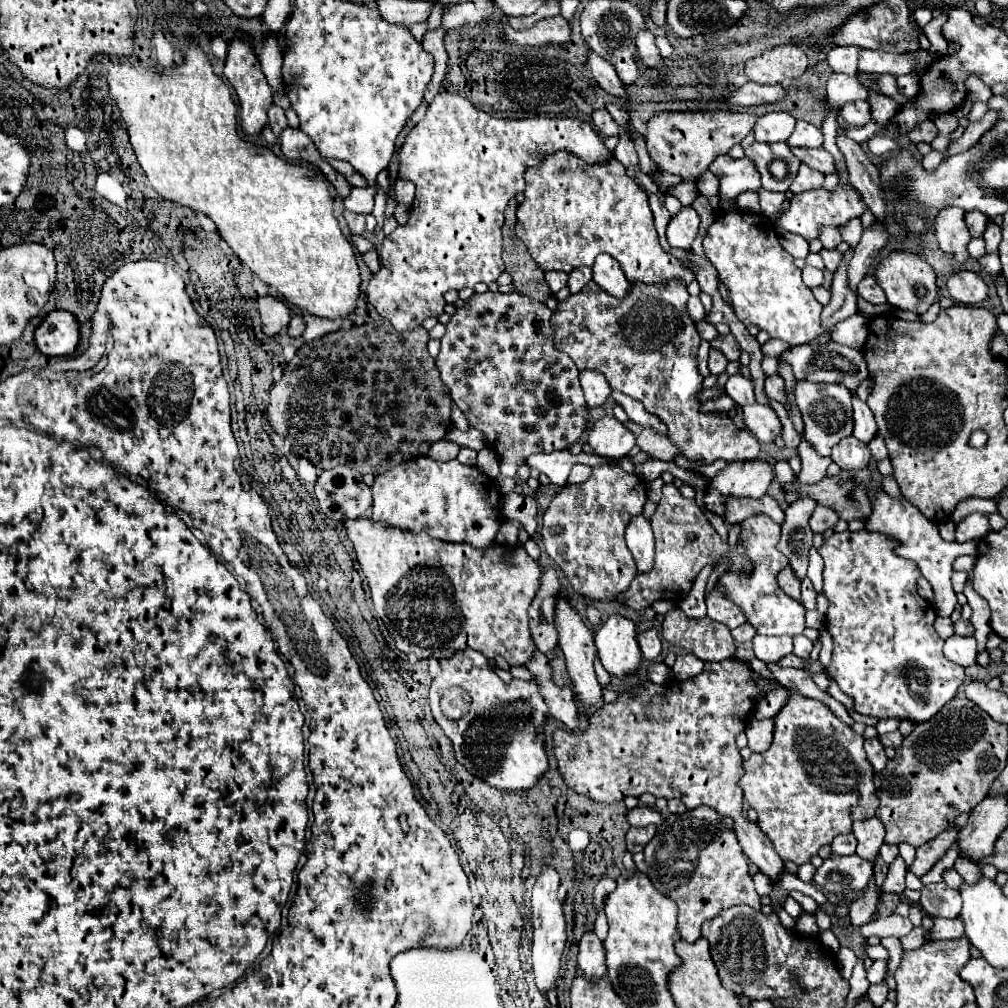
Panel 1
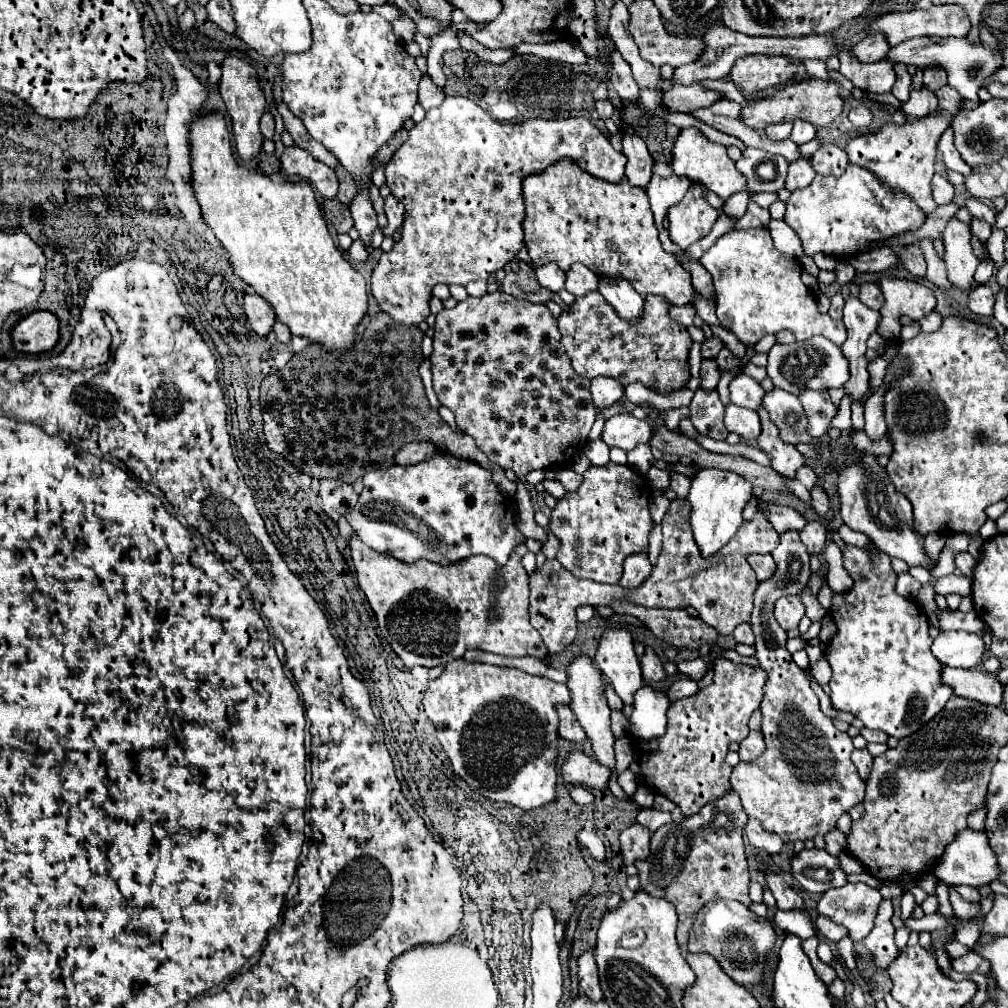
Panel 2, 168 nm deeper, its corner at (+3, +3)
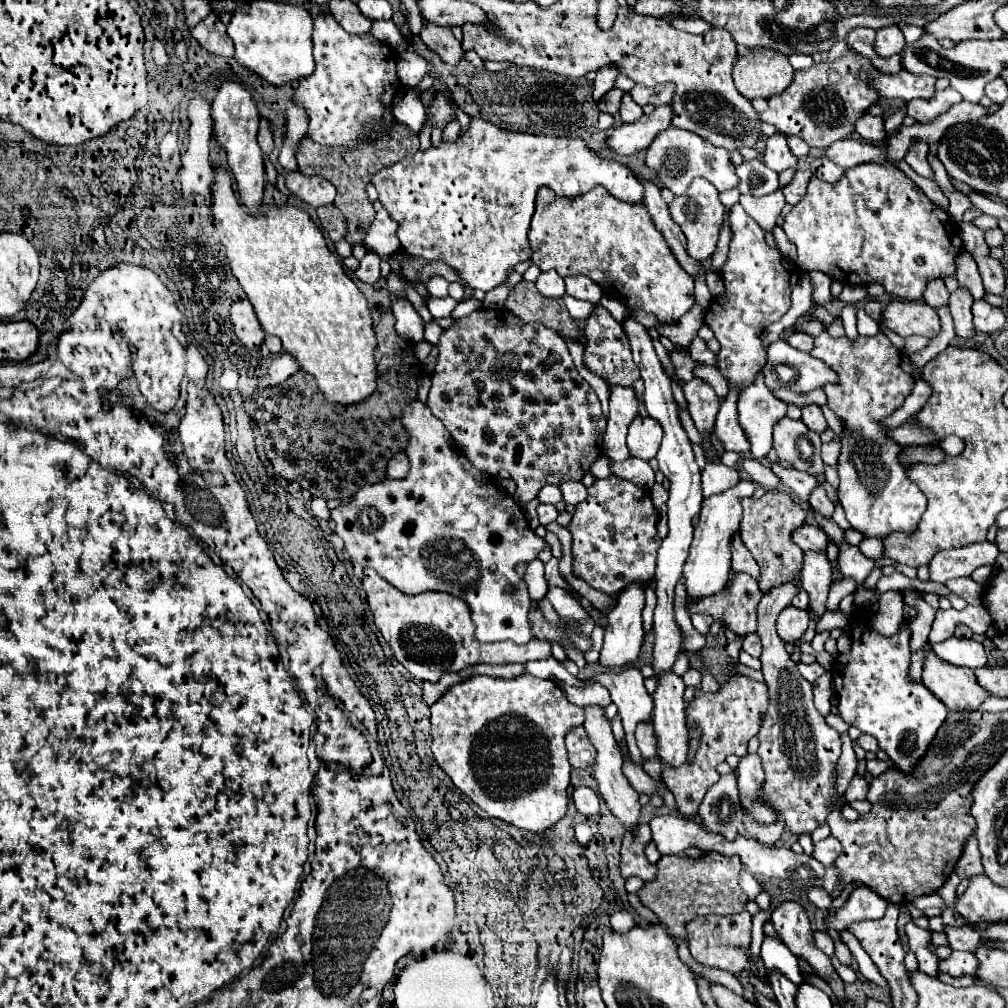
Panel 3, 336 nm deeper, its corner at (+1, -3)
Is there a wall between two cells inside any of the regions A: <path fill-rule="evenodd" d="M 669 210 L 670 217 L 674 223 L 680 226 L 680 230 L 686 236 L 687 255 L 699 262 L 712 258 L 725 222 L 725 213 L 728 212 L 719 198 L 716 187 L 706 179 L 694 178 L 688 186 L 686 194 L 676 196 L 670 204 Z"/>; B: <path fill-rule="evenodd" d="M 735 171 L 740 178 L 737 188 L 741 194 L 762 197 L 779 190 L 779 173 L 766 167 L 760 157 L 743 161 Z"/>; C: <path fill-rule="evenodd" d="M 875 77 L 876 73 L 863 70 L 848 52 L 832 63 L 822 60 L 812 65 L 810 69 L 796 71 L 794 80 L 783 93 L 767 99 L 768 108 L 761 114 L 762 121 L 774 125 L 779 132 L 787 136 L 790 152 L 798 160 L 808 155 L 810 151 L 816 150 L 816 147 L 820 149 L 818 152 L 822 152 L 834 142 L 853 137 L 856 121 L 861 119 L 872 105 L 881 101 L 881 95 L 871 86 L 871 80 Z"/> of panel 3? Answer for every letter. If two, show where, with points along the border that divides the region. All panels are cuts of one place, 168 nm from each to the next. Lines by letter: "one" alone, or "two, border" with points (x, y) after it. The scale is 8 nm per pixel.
A: one
B: one
C: two, border (787, 136), (799, 136), (813, 149)

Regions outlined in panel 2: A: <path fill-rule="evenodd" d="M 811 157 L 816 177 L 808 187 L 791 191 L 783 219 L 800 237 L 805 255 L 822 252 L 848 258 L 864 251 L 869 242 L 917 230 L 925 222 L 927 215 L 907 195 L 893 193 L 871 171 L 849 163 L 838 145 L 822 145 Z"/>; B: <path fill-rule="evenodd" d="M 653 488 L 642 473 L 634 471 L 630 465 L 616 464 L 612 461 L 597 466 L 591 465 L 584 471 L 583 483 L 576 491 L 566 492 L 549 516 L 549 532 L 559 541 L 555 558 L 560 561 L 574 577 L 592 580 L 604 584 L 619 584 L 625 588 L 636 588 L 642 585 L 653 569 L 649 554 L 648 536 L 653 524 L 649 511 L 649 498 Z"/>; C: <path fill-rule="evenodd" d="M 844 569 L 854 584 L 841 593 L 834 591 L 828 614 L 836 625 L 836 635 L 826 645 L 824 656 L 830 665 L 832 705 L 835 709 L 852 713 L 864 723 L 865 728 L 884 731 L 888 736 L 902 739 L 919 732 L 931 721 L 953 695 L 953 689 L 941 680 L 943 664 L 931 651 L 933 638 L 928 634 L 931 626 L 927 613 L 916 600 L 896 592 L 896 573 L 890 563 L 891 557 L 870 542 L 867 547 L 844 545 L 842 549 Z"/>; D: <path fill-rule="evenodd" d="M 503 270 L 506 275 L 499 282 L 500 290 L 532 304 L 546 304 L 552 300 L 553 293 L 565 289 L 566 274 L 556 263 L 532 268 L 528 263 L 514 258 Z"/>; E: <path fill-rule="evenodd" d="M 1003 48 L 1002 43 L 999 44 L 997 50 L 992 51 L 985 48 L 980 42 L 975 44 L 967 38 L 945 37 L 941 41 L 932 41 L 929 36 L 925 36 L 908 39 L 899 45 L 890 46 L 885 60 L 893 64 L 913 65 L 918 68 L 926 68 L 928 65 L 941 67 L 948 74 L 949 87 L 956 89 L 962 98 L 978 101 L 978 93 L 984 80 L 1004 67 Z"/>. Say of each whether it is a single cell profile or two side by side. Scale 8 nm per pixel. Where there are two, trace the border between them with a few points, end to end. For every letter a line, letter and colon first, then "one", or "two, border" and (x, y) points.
A: two, border (849, 163), (841, 174), (816, 174)
B: two, border (646, 550), (632, 552), (623, 561), (619, 583)
C: one
D: two, border (535, 268), (534, 273), (537, 282), (553, 292)
E: one

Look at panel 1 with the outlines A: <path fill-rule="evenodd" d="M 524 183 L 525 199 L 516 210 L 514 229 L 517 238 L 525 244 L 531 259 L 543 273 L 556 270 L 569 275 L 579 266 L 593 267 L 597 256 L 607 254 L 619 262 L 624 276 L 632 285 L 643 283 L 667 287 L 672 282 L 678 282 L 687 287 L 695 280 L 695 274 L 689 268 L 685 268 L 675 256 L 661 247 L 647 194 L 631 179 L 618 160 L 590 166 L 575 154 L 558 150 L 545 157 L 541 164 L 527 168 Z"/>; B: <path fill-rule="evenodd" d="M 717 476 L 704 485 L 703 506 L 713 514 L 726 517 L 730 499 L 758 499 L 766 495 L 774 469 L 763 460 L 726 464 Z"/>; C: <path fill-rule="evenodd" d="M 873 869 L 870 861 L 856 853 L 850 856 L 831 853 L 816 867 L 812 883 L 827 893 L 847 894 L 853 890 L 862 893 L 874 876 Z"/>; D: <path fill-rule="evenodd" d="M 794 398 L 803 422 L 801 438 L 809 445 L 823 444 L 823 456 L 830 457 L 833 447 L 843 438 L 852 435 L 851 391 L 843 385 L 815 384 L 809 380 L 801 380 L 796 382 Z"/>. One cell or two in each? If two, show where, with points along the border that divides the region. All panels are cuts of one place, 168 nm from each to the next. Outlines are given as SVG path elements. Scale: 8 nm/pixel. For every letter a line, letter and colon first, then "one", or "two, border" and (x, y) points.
A: one
B: one
C: one
D: one

